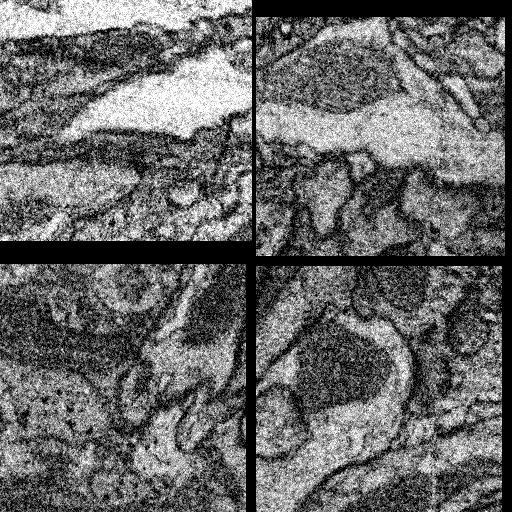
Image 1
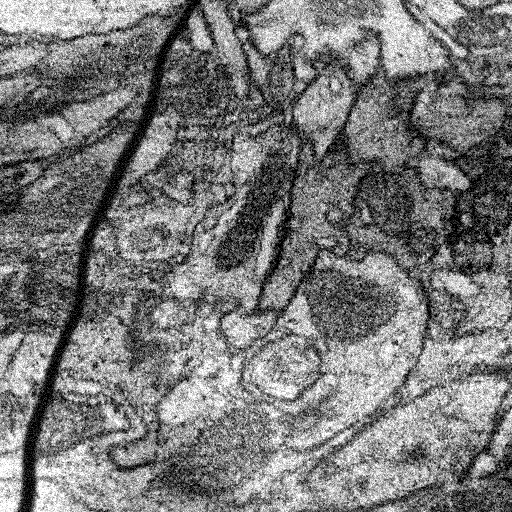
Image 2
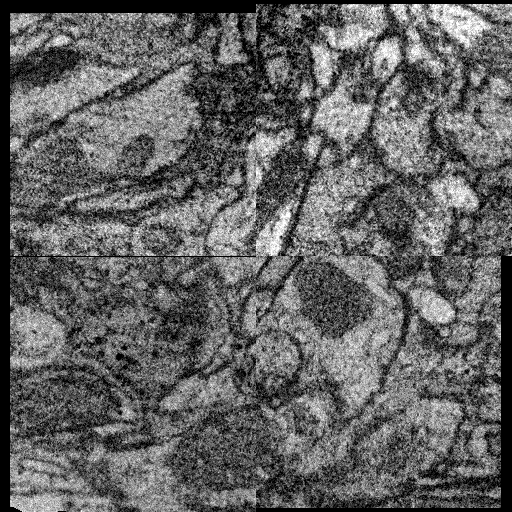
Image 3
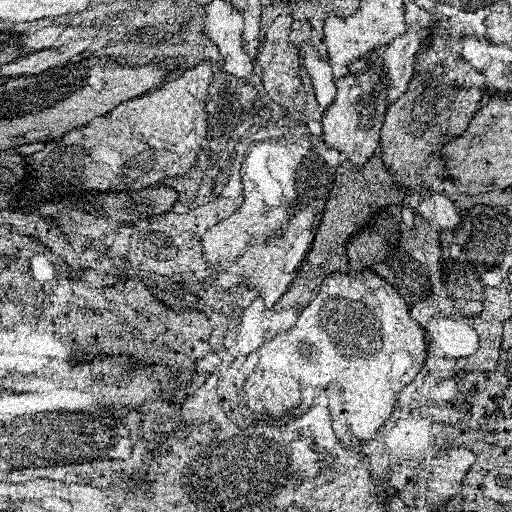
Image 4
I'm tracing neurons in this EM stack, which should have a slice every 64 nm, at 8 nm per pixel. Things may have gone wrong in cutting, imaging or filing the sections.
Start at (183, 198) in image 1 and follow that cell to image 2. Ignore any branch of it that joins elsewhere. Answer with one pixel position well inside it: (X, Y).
(180, 189)

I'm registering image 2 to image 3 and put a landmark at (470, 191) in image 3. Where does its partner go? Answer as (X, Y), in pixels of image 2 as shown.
(460, 162)

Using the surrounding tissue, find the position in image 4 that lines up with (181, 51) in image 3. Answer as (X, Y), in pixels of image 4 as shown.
(185, 58)

